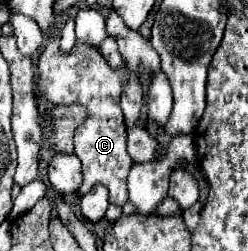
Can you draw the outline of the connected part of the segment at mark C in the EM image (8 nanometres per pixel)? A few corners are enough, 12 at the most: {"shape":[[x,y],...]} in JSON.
{"shape":[[60,28],[38,58],[38,96],[82,104],[74,136],[84,182],[124,206],[132,158],[120,110],[128,70],[98,48],[60,50]]}

